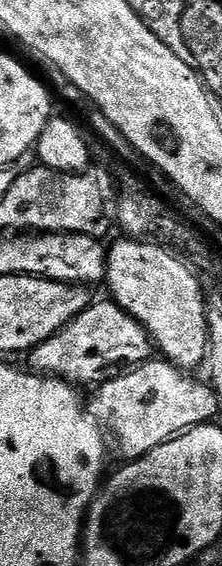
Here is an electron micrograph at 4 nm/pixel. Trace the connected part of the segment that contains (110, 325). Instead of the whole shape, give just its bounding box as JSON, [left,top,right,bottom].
[29,301,153,385]

